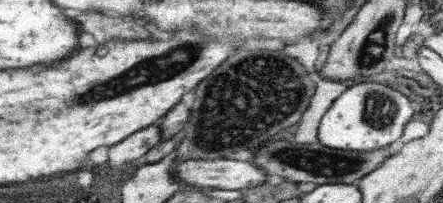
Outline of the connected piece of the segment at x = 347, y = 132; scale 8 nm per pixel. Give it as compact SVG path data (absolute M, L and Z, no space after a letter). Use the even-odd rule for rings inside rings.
M371 80L355 81L337 96L321 116L316 138L322 146L351 151L371 151L397 142L403 126L412 119L411 104L405 94L388 84Z

